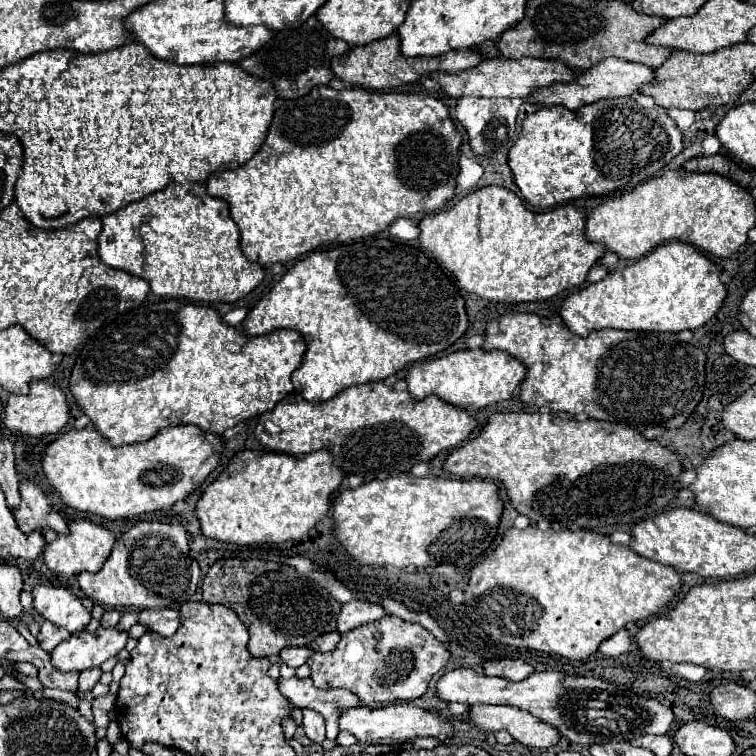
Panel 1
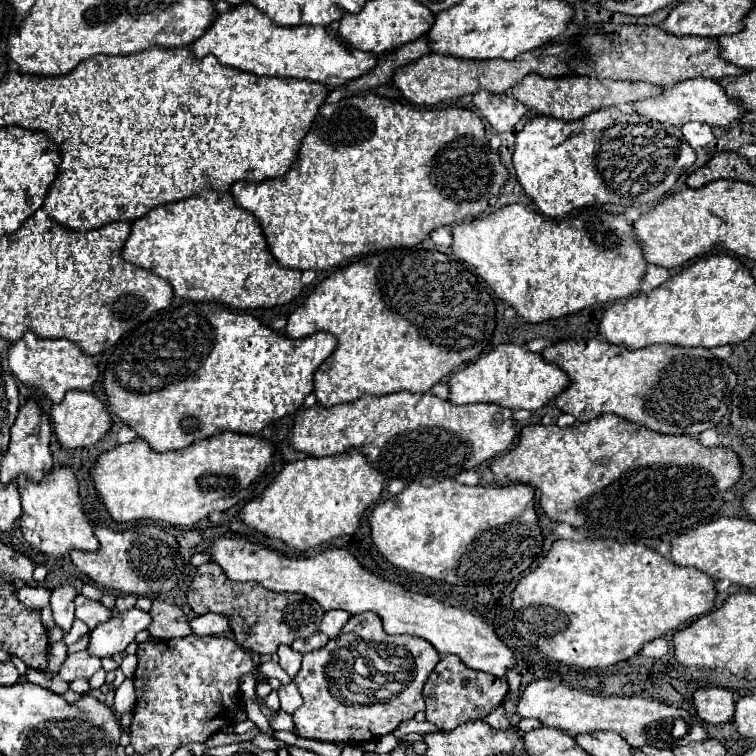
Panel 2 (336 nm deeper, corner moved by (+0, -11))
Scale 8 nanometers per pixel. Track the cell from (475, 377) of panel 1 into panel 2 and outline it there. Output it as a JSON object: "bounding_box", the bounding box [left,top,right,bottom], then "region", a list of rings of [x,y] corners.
{"bounding_box":[449,344,569,410],"region":[[[499,344],[491,352],[479,356],[475,362],[469,362],[465,368],[459,368],[451,374],[449,380],[449,402],[469,404],[469,402],[489,402],[509,410],[525,408],[537,410],[555,398],[569,378],[555,364],[545,362],[539,354],[533,354],[517,344]]]}

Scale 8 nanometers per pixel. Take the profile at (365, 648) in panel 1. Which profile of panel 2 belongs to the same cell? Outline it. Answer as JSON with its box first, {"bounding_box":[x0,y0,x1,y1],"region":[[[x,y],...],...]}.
{"bounding_box":[293,612,439,744],"region":[[[365,612],[351,616],[339,636],[329,640],[325,648],[303,656],[301,672],[293,680],[303,696],[303,706],[293,714],[299,736],[321,742],[361,744],[389,734],[397,724],[411,720],[419,710],[425,710],[423,686],[439,660],[439,652],[427,640],[417,636],[389,636],[377,614]]]}

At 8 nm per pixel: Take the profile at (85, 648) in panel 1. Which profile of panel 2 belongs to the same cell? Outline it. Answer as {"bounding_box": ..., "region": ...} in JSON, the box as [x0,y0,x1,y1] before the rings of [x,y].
{"bounding_box":[87,608,151,658],"region":[[[139,608],[113,614],[111,620],[99,624],[95,630],[89,632],[87,652],[99,658],[121,654],[135,640],[135,636],[141,630],[145,630],[149,624],[151,624],[151,616]]]}

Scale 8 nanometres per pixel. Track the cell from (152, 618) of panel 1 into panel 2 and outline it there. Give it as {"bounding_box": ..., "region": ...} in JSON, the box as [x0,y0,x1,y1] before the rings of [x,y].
{"bounding_box":[189,614,229,636],"region":[[[203,614],[189,620],[193,636],[217,636],[229,630],[229,624],[221,614]]]}

